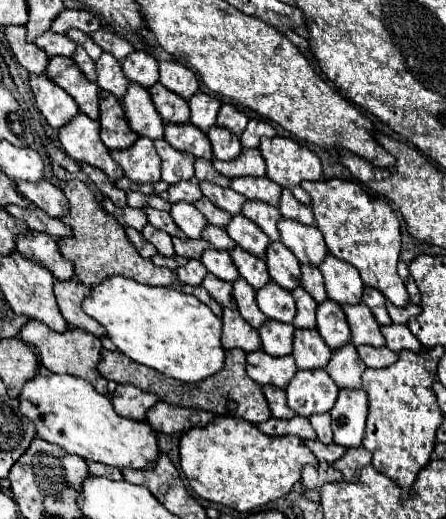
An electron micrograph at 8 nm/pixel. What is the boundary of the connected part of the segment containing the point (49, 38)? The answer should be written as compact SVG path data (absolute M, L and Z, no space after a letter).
M52 30L38 36L36 44L48 52L48 56L72 56L76 50L76 44L72 40L66 40L64 34L54 34Z

